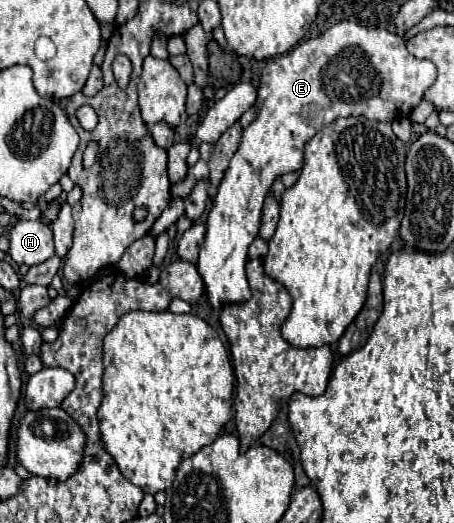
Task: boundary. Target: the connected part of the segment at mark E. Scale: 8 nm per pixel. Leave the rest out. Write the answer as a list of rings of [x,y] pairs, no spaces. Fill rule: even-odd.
[[[353,21],[335,23],[317,39],[299,43],[289,53],[273,57],[265,63],[261,83],[257,89],[259,97],[255,101],[259,115],[245,129],[239,149],[233,155],[225,171],[225,177],[217,189],[213,207],[207,217],[205,243],[197,261],[197,271],[205,283],[207,303],[211,305],[215,313],[219,313],[225,305],[243,303],[251,299],[251,291],[249,291],[249,283],[245,275],[245,263],[247,263],[247,249],[259,233],[263,199],[269,193],[275,177],[287,171],[297,171],[303,165],[305,143],[341,115],[343,117],[367,117],[367,119],[385,121],[385,123],[391,123],[397,117],[407,117],[411,109],[419,105],[425,89],[431,87],[433,81],[435,81],[435,65],[431,65],[431,61],[411,57],[411,53],[407,53],[403,37],[399,37],[397,33],[389,33],[387,29],[365,27]]]

